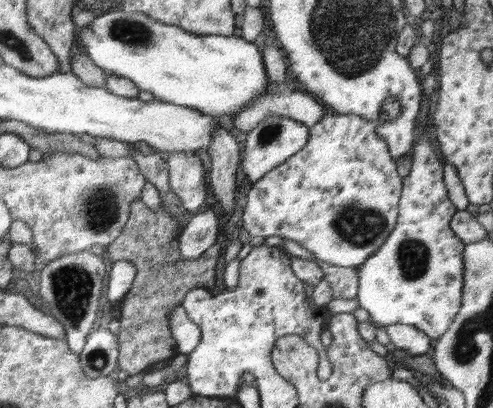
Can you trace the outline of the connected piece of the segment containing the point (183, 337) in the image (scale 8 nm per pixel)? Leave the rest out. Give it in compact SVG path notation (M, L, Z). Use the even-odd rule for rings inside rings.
M182 305L172 308L167 315L172 339L177 344L178 354L190 354L198 345L201 329L186 313Z

